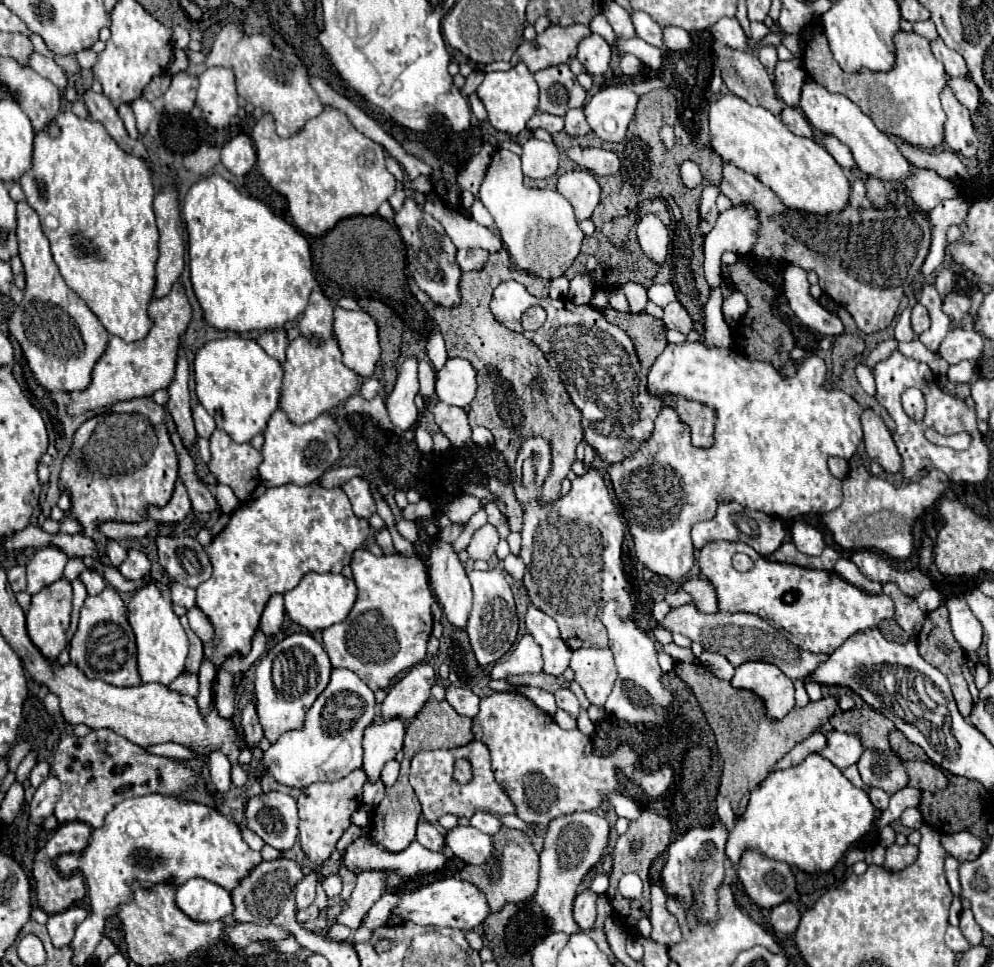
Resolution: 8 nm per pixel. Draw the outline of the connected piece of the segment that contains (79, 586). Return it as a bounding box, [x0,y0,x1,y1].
[71,578,87,632]

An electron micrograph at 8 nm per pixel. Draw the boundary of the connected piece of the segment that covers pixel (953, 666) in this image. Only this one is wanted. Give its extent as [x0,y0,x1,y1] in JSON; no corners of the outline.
[917,604,973,718]

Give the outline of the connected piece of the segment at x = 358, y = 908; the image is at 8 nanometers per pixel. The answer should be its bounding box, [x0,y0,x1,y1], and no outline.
[339,870,387,928]

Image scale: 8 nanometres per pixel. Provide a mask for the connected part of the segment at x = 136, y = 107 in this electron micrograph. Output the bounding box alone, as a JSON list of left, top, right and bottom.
[131,98,155,134]

